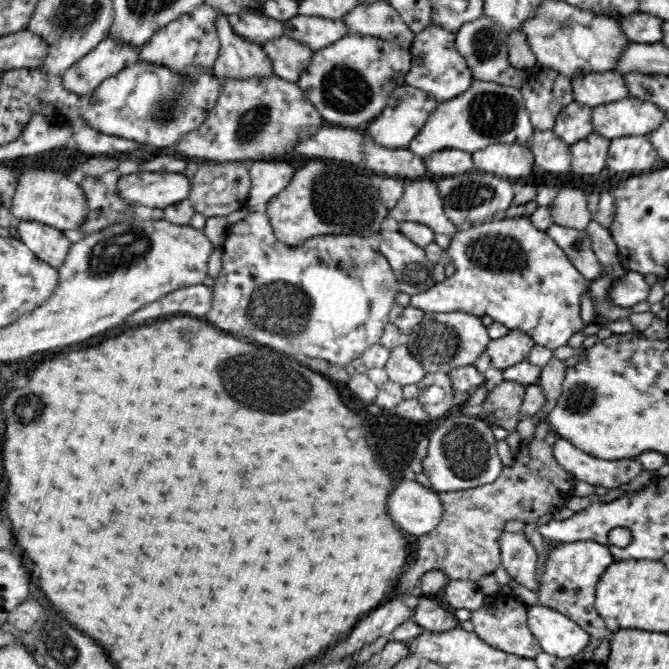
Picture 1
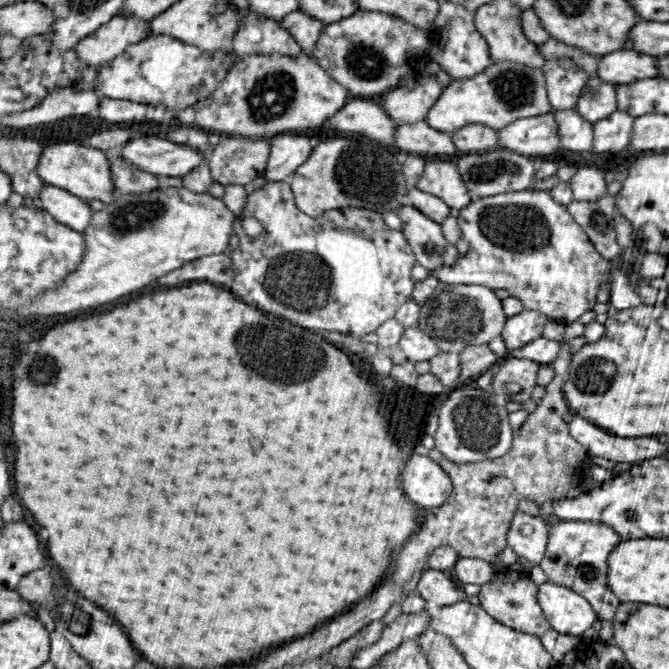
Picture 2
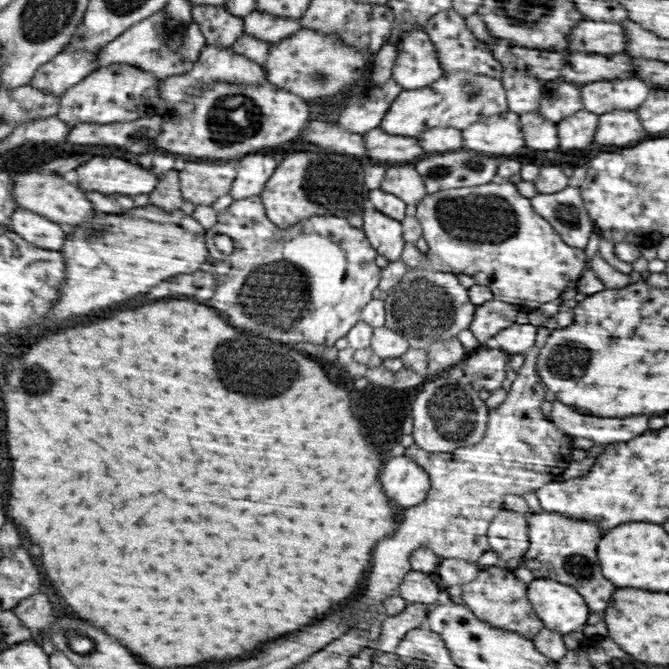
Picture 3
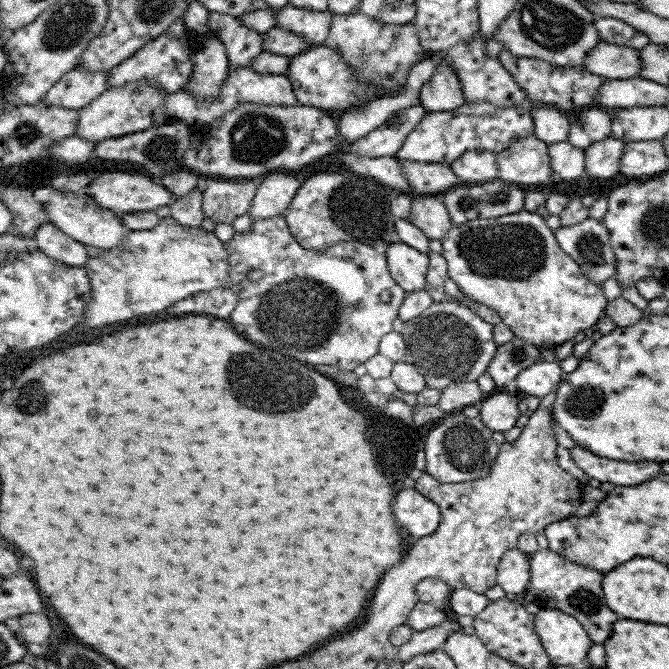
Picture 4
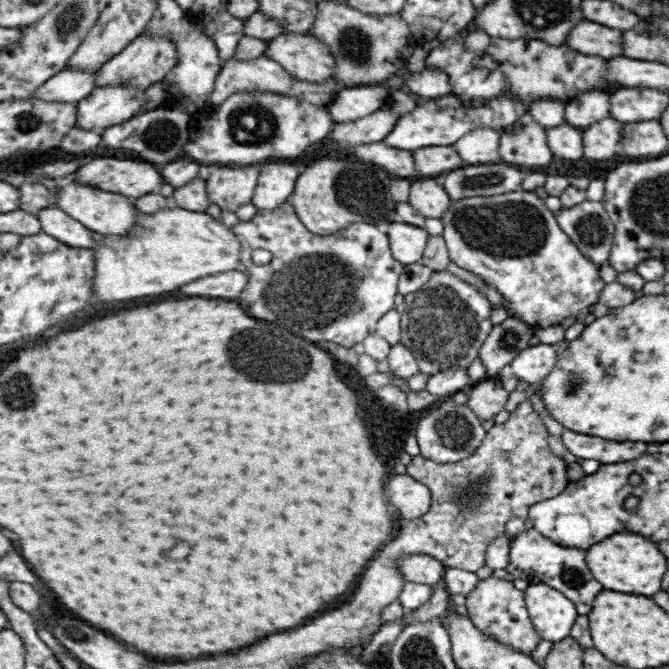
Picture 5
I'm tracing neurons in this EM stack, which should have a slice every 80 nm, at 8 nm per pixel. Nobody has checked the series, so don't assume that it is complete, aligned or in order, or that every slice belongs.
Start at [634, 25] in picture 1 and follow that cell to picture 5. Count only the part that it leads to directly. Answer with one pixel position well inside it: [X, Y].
[595, 10]

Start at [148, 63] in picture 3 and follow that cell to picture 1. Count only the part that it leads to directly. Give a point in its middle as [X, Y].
[193, 41]

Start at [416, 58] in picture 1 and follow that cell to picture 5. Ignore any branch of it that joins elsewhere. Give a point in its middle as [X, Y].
[430, 84]

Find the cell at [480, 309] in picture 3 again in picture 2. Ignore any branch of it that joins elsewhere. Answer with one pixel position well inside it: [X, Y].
[529, 326]

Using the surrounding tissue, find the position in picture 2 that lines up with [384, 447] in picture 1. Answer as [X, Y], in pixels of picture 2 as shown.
[396, 419]

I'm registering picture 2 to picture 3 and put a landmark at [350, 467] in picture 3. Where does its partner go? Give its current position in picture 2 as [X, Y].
[372, 465]

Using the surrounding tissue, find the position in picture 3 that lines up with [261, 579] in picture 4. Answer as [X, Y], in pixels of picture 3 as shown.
[261, 551]

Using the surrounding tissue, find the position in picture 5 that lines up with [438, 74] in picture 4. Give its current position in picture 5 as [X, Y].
[430, 62]

